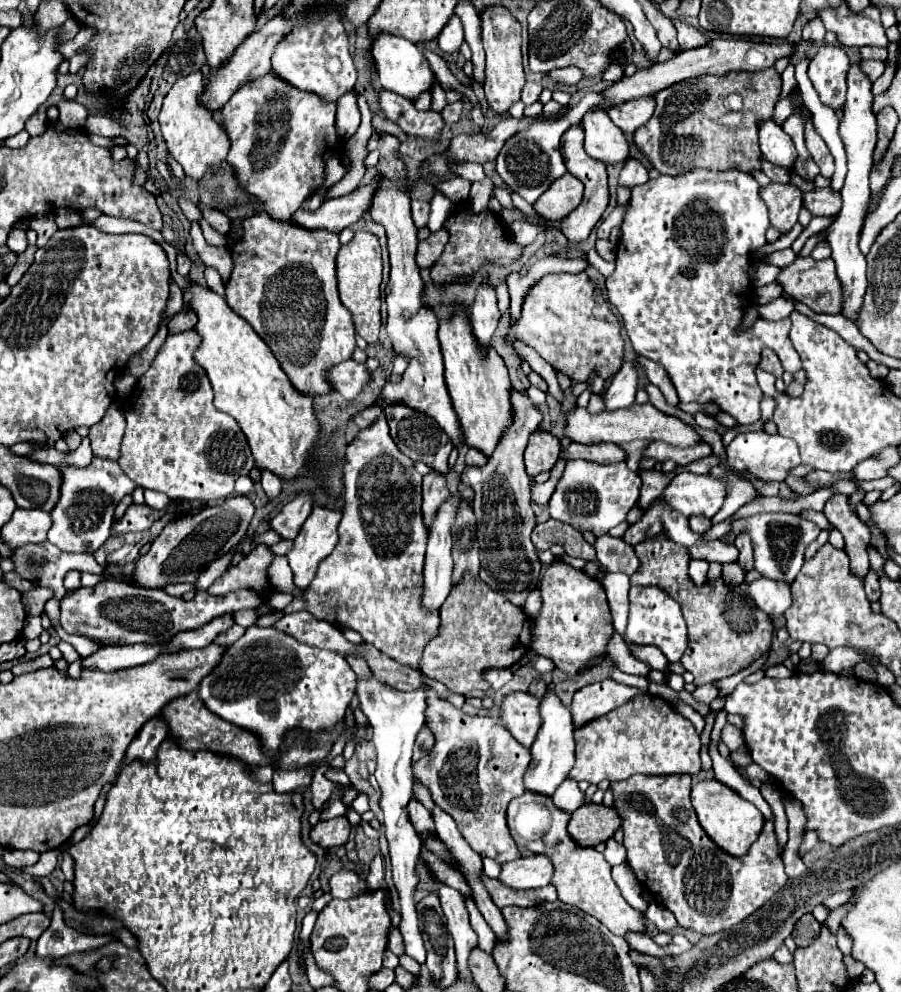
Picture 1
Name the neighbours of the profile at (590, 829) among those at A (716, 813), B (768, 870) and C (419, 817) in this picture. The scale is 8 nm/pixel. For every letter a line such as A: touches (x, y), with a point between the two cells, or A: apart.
A: apart
B: touches (619, 815)
C: apart

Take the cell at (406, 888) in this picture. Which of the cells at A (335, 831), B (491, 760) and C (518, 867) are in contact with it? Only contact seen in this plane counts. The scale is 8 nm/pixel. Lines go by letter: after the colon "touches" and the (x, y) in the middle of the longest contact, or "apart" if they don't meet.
A: apart
B: touches (426, 708)
C: apart

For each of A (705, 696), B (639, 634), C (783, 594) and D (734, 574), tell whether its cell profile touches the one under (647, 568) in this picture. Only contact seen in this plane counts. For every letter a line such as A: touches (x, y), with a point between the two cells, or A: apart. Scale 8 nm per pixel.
A: touches (706, 683)
B: touches (679, 607)
C: touches (755, 604)
D: touches (729, 584)

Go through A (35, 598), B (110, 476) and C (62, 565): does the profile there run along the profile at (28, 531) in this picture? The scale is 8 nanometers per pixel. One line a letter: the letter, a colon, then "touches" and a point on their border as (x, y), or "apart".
A: apart
B: touches (51, 525)
C: touches (29, 543)

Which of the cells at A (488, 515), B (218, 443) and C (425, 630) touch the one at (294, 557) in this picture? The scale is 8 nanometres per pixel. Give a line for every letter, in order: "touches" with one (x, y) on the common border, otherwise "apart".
A: apart
B: apart
C: touches (331, 552)

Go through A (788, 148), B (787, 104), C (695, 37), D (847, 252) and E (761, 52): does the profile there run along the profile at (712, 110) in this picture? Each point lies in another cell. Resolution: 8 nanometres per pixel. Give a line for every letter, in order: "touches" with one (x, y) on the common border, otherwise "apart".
A: touches (758, 136)
B: touches (774, 109)
C: apart
D: apart
E: touches (713, 73)

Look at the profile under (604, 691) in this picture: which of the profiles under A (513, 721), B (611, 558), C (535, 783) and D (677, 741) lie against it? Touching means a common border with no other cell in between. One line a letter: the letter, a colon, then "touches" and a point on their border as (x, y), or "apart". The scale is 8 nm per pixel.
A: apart
B: apart
C: touches (571, 718)
D: touches (609, 712)

